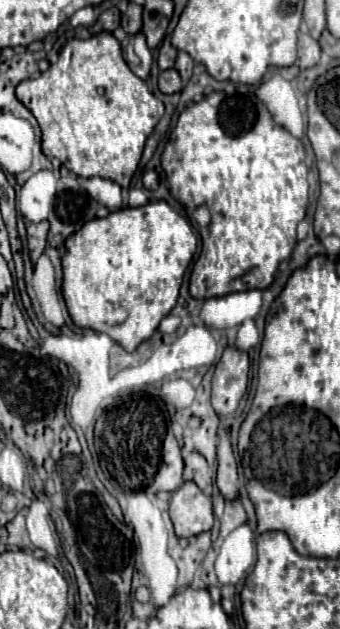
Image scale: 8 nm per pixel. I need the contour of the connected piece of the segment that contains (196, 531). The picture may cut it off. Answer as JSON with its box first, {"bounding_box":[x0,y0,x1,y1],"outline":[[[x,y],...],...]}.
{"bounding_box":[170,483,212,539],"outline":[[[184,483],[170,499],[170,519],[178,537],[190,539],[212,529],[212,501],[196,483]]]}

